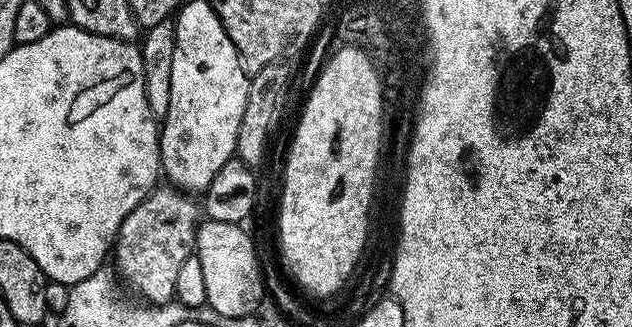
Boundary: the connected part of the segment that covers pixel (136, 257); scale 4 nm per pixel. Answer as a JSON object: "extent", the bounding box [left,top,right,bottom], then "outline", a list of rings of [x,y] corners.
{"extent":[113,185,201,304],"outline":[[[170,185],[156,186],[141,205],[125,217],[113,248],[113,267],[118,278],[136,291],[148,304],[165,303],[175,298],[177,273],[181,265],[196,250],[196,228],[201,219],[201,207],[190,194]]]}

